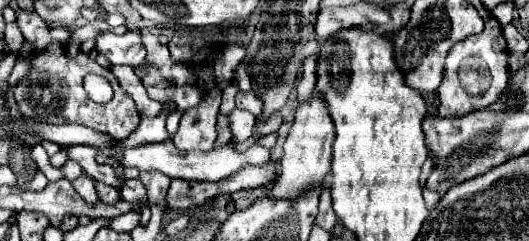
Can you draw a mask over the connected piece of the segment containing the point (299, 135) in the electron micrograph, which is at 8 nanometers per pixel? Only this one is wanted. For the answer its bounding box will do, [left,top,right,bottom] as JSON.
[269,89,333,199]

